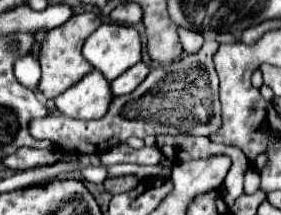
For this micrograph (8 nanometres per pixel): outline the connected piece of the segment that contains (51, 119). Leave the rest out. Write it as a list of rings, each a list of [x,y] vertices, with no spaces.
[[[206,40],[204,48],[198,54],[184,56],[178,62],[166,64],[166,66],[156,66],[150,70],[146,80],[130,94],[126,96],[114,96],[108,108],[108,114],[104,114],[100,120],[68,120],[66,116],[46,116],[40,120],[32,120],[30,132],[38,140],[50,140],[54,142],[62,152],[72,152],[72,154],[90,154],[90,144],[94,146],[94,152],[104,152],[108,146],[126,142],[130,136],[146,138],[146,136],[178,136],[178,134],[214,134],[222,126],[222,116],[220,116],[220,98],[218,98],[218,74],[212,64],[212,54],[216,52],[218,42]]]

